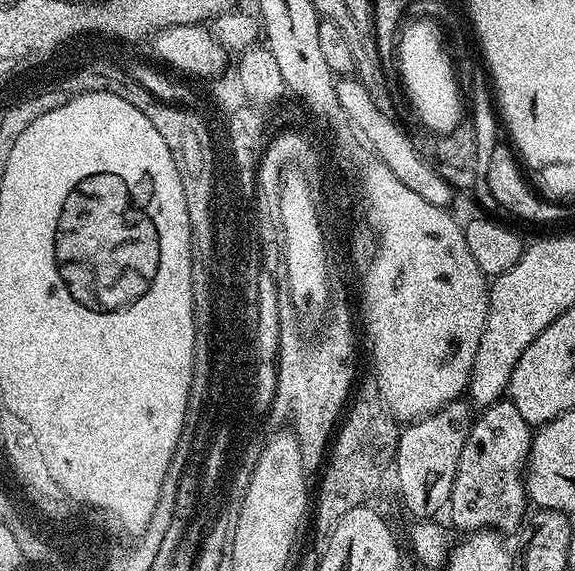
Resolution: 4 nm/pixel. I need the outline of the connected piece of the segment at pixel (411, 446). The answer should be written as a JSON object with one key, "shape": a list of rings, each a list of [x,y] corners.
{"shape":[[[456,400],[427,418],[418,419],[402,427],[393,463],[393,478],[395,474],[396,480],[399,481],[403,506],[412,514],[412,519],[434,519],[438,515],[435,513],[450,503],[457,460],[467,439],[472,418],[472,407],[466,401]]]}

